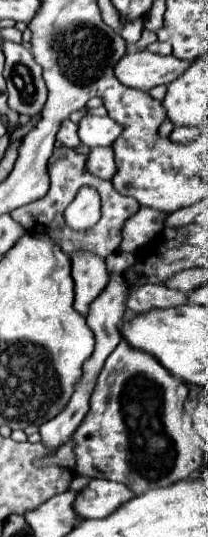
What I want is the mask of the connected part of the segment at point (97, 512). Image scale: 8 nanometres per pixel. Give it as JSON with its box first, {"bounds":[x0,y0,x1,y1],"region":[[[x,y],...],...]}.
{"bounds":[73,481,133,519],"region":[[[91,481],[85,489],[77,493],[73,501],[73,511],[81,519],[101,519],[113,513],[131,497],[133,493],[129,493],[123,485],[117,485],[115,481]]]}

